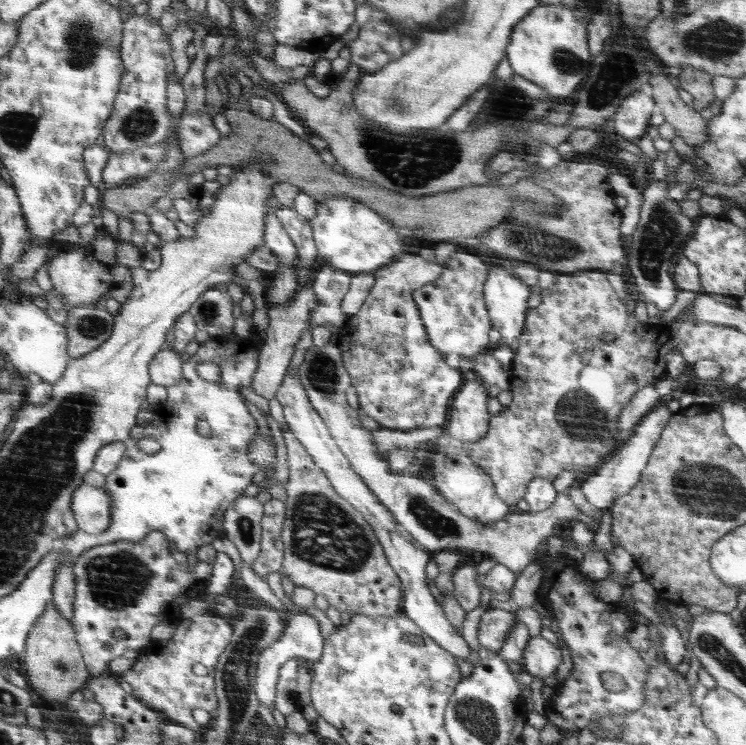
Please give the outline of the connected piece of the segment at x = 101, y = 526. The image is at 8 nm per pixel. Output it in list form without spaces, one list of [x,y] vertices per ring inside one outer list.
[[[82,484],[76,491],[73,509],[79,527],[93,535],[110,530],[114,520],[114,496],[107,485],[103,487]]]

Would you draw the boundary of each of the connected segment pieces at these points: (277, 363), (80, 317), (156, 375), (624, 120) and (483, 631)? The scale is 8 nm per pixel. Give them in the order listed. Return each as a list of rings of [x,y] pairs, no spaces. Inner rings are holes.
[[[298,286],[295,296],[285,306],[272,307],[267,311],[269,317],[268,329],[266,330],[266,345],[261,349],[260,367],[253,376],[251,384],[254,392],[270,400],[277,394],[278,388],[285,382],[288,366],[295,352],[295,345],[302,335],[311,328],[313,312],[319,306],[317,294],[309,286]]]
[[[80,306],[69,310],[65,324],[69,330],[69,356],[83,358],[103,346],[115,332],[114,314],[103,306]]]
[[[166,347],[153,361],[151,376],[153,382],[165,387],[181,383],[185,379],[185,364],[182,362],[182,353],[173,347]]]
[[[641,90],[627,96],[616,114],[612,116],[615,132],[629,141],[647,134],[646,128],[652,110],[654,110],[654,100],[650,98],[649,90]]]
[[[492,608],[484,612],[477,628],[478,642],[484,650],[499,652],[509,638],[514,623],[518,622],[516,613],[504,609]]]

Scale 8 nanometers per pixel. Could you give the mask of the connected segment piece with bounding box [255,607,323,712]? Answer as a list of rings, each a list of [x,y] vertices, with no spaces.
[[[305,608],[291,612],[292,617],[286,619],[285,629],[276,643],[264,648],[258,656],[255,672],[255,694],[259,704],[264,704],[270,712],[275,708],[275,686],[277,684],[280,667],[290,658],[306,659],[314,663],[322,657],[323,637],[320,624],[316,618],[306,613]]]

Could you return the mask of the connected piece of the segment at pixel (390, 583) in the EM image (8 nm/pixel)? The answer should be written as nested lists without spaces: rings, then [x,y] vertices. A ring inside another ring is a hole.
[[[290,428],[282,431],[287,448],[288,480],[284,482],[286,491],[285,521],[282,528],[284,563],[280,574],[287,575],[295,586],[305,586],[315,594],[323,594],[329,606],[332,605],[340,612],[351,615],[393,616],[400,610],[402,600],[402,582],[397,572],[390,566],[385,548],[373,527],[365,520],[360,512],[349,501],[342,497],[333,487],[332,482],[322,472],[322,469],[310,456],[310,453],[294,437]]]

